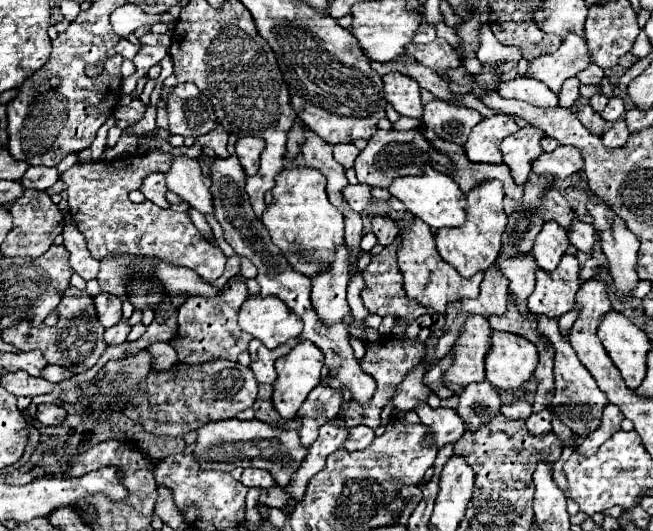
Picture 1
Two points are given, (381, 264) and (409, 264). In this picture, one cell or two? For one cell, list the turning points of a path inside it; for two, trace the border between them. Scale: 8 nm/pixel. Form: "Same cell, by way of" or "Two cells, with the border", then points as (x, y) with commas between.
Two cells, with the border (399, 236), (401, 237), (401, 243), (400, 249), (398, 249), (397, 262), (403, 275), (404, 291), (410, 299), (431, 310)

